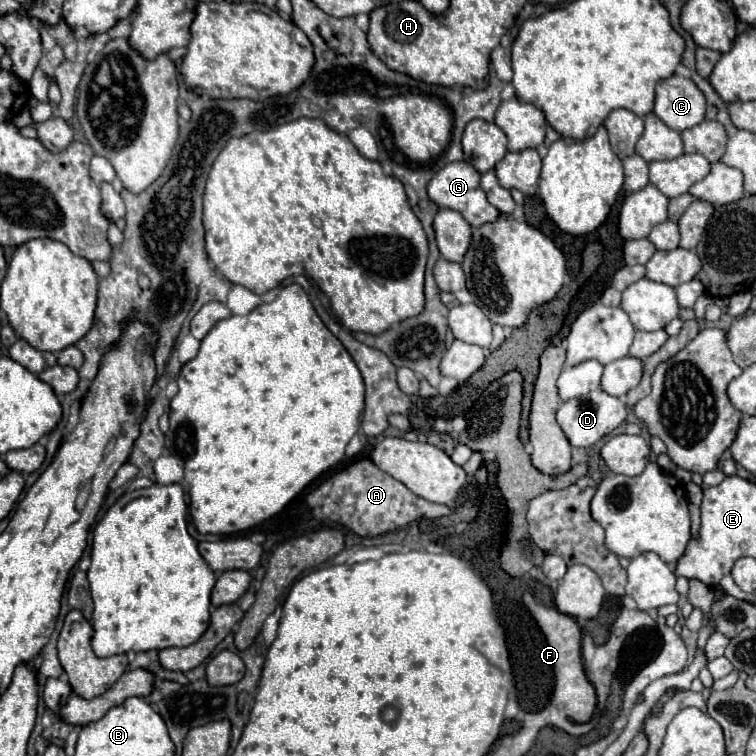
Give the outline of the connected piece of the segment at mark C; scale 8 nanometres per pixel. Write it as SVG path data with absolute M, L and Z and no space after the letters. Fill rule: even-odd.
M671 76L657 84L653 114L669 128L683 132L705 118L705 96L693 80Z

